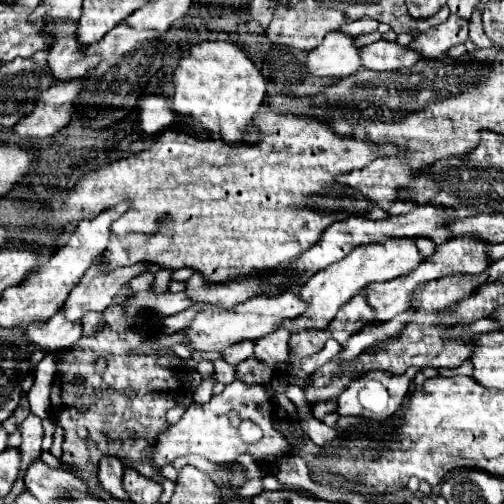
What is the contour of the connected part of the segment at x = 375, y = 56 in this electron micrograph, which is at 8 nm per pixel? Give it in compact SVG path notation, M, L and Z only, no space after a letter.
M376 41L372 45L364 47L362 53L362 61L366 69L372 71L394 71L394 69L402 69L402 67L412 67L422 59L422 53L398 45L396 41Z

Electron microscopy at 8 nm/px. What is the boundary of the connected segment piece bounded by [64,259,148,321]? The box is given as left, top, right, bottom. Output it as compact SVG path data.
M98 259L82 277L80 285L72 289L68 301L64 303L64 315L70 321L82 319L88 311L104 311L112 305L114 295L128 285L128 281L136 275L142 275L148 269L148 263L136 263L128 267L108 269L102 259Z

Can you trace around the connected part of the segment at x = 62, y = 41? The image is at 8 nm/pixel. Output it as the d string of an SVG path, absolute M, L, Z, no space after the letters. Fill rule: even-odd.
M48 21L44 31L54 37L48 65L58 81L70 81L72 77L84 77L86 71L100 63L100 57L86 57L84 47L76 37L76 21Z

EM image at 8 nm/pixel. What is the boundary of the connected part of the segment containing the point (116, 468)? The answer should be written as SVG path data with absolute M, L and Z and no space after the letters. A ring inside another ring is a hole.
M118 459L100 461L98 477L100 477L102 487L104 487L106 491L110 491L112 497L130 503L130 497L128 497L128 493L126 493L124 487L122 487L122 475L124 475L124 467L122 467L122 463L120 463Z

